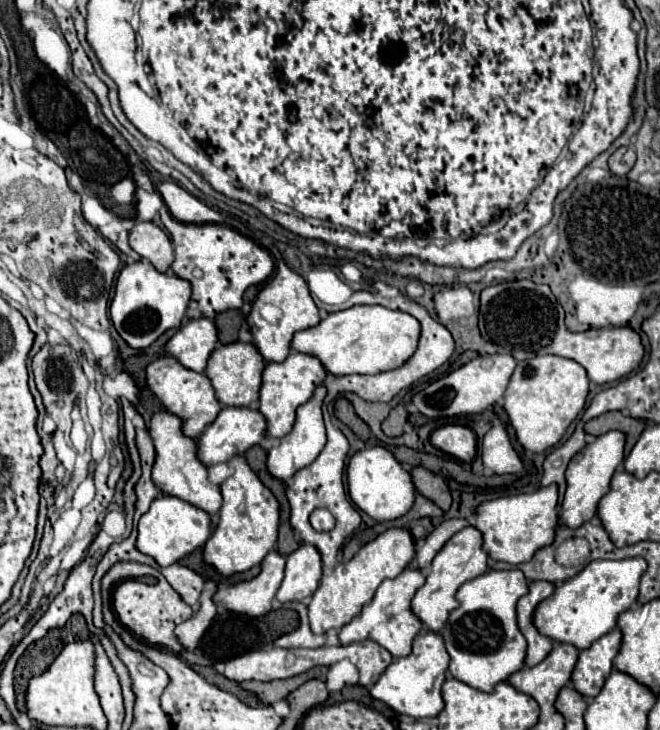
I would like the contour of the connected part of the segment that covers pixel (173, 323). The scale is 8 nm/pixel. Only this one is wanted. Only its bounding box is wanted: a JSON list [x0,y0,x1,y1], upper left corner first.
[110,260,190,350]

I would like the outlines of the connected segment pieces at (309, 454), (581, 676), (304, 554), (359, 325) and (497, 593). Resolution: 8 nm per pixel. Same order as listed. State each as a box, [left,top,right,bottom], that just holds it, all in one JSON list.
[[266,386,326,482],[572,628,622,698],[276,544,322,602],[290,306,420,376],[444,570,528,692]]

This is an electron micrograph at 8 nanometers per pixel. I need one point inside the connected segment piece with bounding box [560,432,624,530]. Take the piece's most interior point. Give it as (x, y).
(588, 476)

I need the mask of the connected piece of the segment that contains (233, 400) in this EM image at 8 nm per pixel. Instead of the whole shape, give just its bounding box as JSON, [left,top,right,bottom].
[206,342,264,408]

